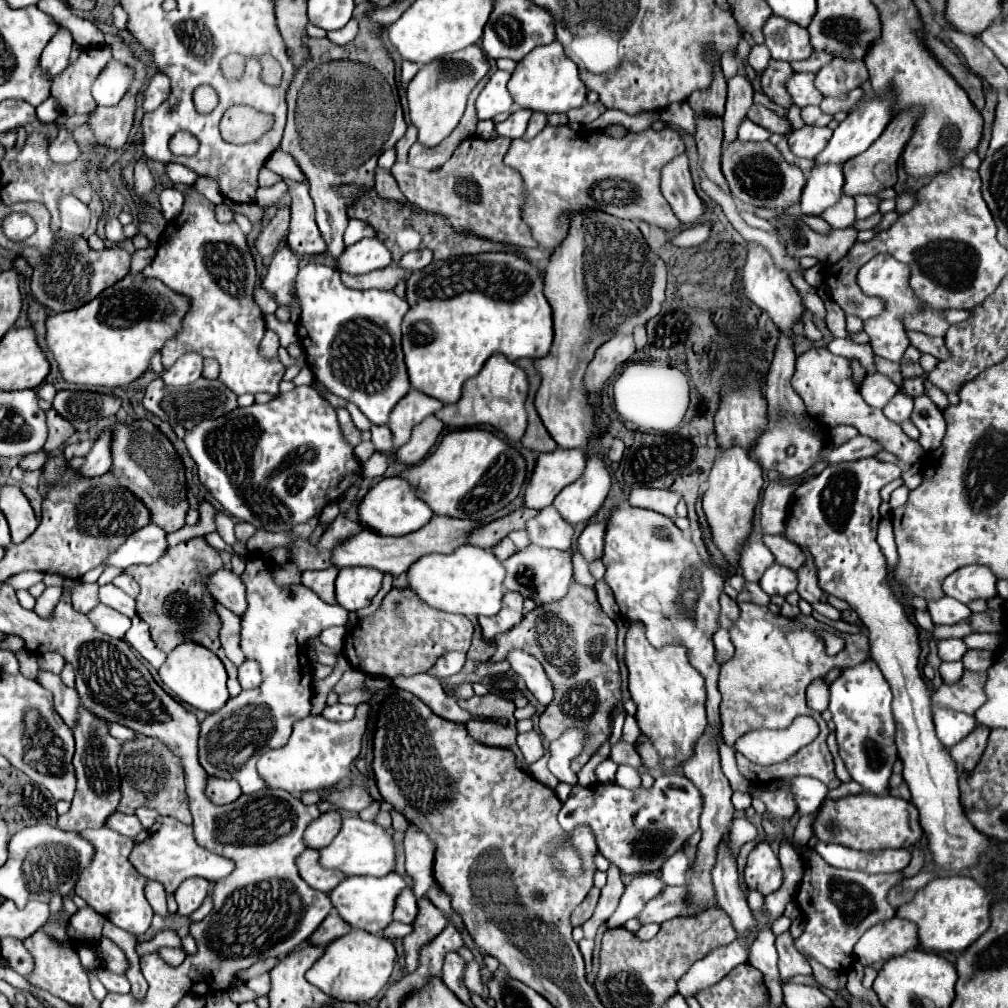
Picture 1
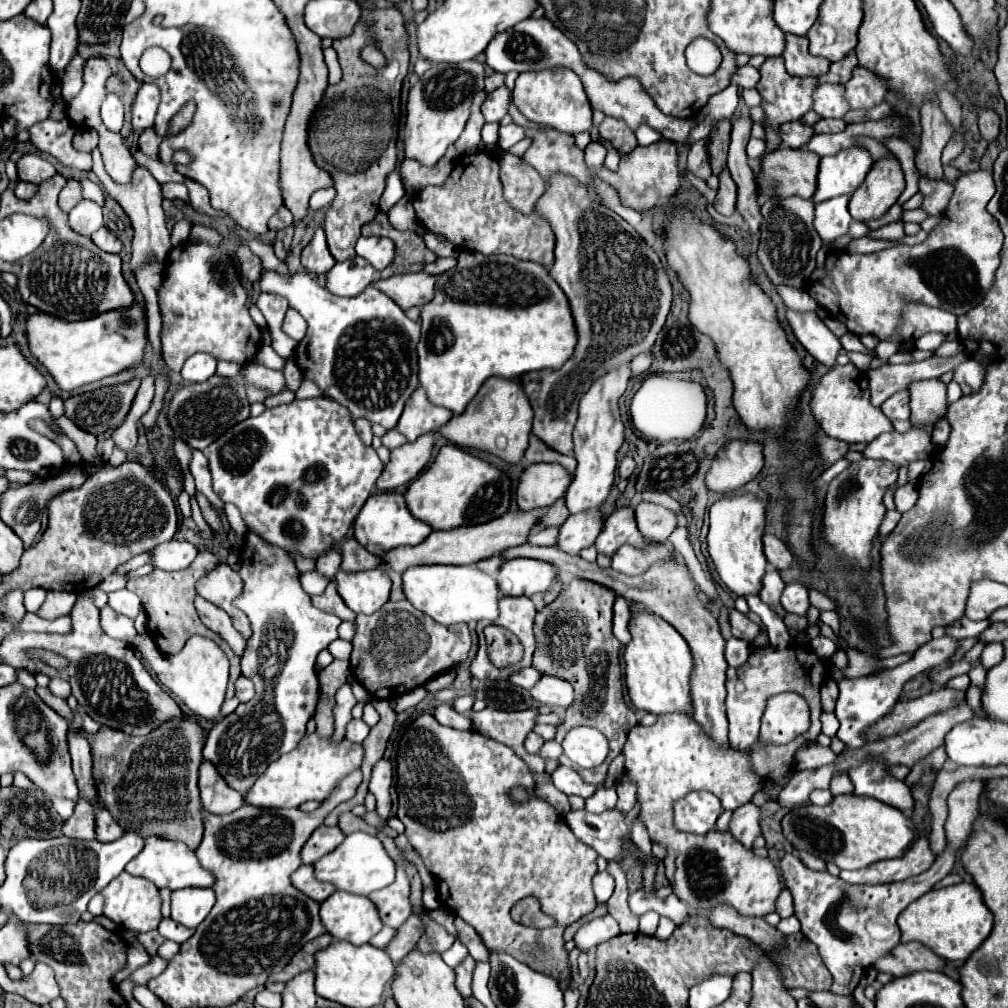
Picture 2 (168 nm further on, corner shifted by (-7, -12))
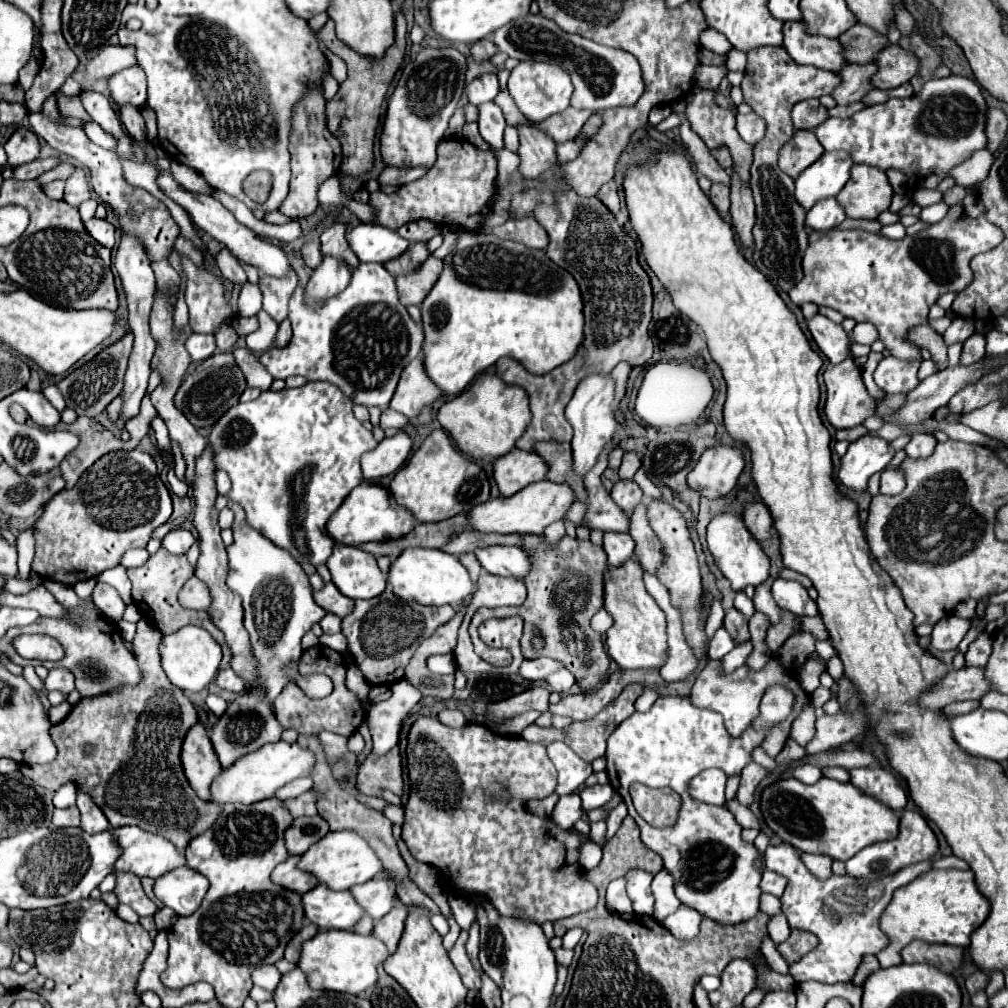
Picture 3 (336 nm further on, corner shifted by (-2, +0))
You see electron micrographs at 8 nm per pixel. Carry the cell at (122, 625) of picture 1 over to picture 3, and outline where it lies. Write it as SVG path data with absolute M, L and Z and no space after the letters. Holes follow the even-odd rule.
M96 583L94 587L94 593L92 593L92 599L96 603L96 607L114 623L120 623L122 621L122 615L124 615L124 601L120 599L118 591L106 583Z

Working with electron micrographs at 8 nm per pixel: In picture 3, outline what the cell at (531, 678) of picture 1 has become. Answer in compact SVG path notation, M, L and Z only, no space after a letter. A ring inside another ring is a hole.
M558 669L554 673L550 673L544 683L552 689L552 691L558 691L558 693L564 693L564 691L570 691L570 687L574 685L574 675L566 669Z

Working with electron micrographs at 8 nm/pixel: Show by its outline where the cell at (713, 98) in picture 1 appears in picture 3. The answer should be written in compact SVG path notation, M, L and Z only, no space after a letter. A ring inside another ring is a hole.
M720 147L720 149L712 149L712 155L718 159L718 163L724 167L724 169L730 169L732 167L732 155L728 151L728 147Z

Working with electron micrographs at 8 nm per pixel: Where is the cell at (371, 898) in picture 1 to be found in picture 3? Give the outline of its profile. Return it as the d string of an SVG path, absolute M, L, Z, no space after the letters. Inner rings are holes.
M324 883L302 895L306 919L320 929L350 931L364 917L364 909L356 903L350 891L334 891Z

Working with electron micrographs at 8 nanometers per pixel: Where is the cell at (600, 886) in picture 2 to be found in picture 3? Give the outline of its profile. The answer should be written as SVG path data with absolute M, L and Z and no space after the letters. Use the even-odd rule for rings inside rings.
M586 841L582 845L582 851L580 851L580 865L584 871L590 871L594 869L598 863L600 863L600 857L602 857L602 849L592 843L592 841Z

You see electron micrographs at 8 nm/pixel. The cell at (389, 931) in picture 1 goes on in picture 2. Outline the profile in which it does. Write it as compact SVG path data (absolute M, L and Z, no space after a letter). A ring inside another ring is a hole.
M383 927L383 929L381 929L381 931L379 931L379 933L377 933L369 943L371 943L371 945L375 945L375 947L381 947L381 949L383 949L383 947L393 939L393 937L395 937L395 929Z

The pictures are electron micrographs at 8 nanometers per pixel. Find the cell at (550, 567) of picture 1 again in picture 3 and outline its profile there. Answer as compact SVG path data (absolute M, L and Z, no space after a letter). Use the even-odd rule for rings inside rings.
M504 545L486 547L486 549L478 549L476 557L488 573L498 577L524 579L532 571L530 555L520 547L504 547Z

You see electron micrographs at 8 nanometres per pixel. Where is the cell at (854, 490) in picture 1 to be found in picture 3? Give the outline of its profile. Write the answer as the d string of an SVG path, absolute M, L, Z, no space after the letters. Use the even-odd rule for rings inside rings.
M860 437L858 441L850 443L846 455L842 457L840 469L838 469L838 479L844 487L864 493L868 491L868 479L884 471L884 467L890 463L894 457L894 451L888 441L878 439L878 437Z

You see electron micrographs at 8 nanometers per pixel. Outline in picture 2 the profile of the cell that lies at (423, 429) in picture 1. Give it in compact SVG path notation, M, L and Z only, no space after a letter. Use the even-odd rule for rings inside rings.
M427 433L419 437L415 443L405 443L403 447L391 451L391 459L379 475L375 487L379 491L391 491L415 479L421 473L421 469L429 463L433 441L433 435Z

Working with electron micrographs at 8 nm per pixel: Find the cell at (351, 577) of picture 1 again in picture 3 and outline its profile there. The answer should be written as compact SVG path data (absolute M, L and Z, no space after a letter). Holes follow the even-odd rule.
M334 545L326 567L330 569L332 583L350 599L370 599L380 595L386 587L386 579L376 565L376 557L356 547Z

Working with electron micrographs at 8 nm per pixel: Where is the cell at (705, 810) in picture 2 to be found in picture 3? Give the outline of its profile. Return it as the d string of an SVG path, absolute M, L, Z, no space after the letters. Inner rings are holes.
M706 769L700 775L696 775L690 785L688 793L694 801L708 803L708 805L724 805L724 787L726 787L726 775L720 769Z

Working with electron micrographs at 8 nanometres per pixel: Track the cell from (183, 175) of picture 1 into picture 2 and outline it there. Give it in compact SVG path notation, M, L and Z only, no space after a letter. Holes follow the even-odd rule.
M139 149L133 153L133 157L135 157L137 163L149 167L151 173L155 175L155 179L157 179L159 183L169 183L169 181L179 181L179 183L181 183L181 181L185 181L185 177L183 177L181 173L177 173L173 165L163 165L159 159L147 157L147 155L143 155Z

